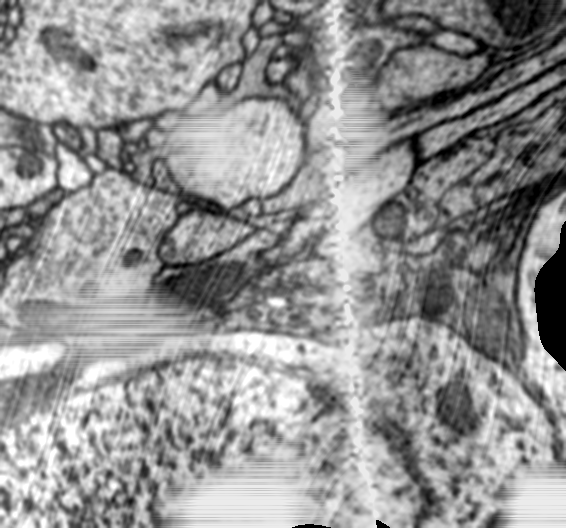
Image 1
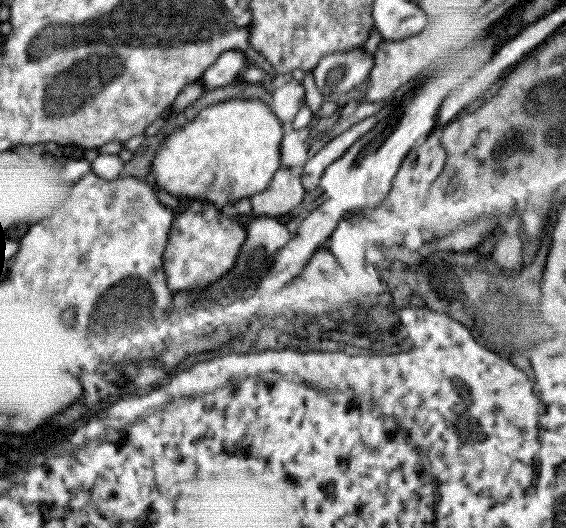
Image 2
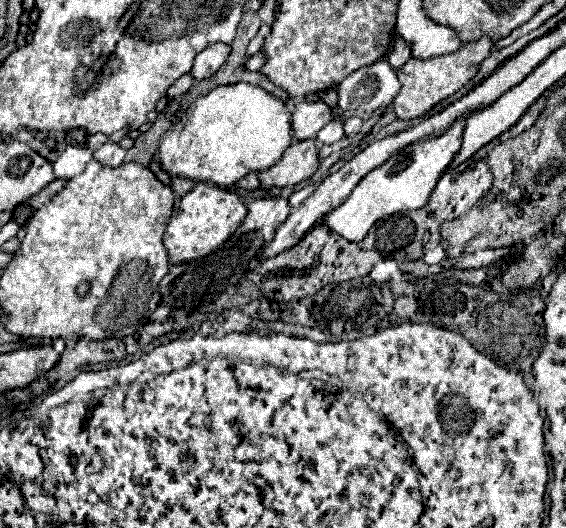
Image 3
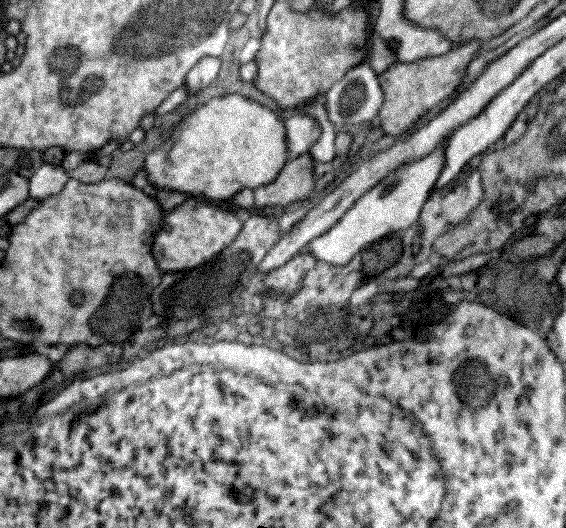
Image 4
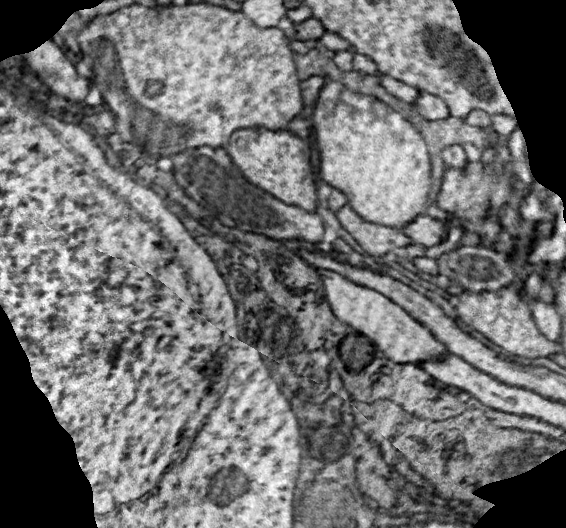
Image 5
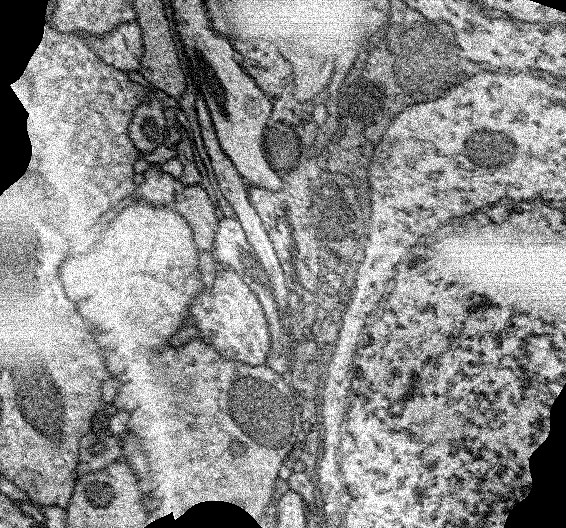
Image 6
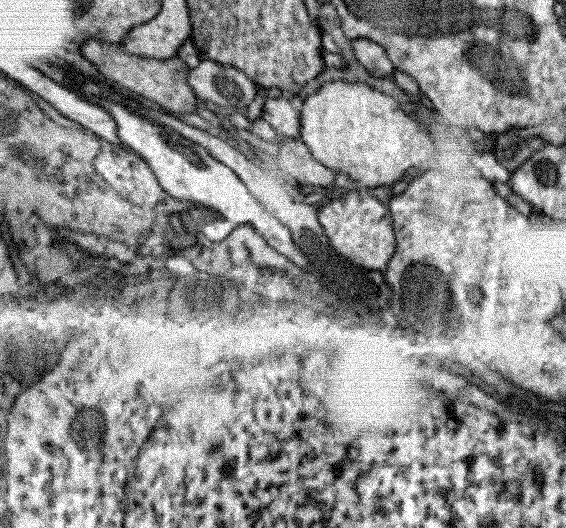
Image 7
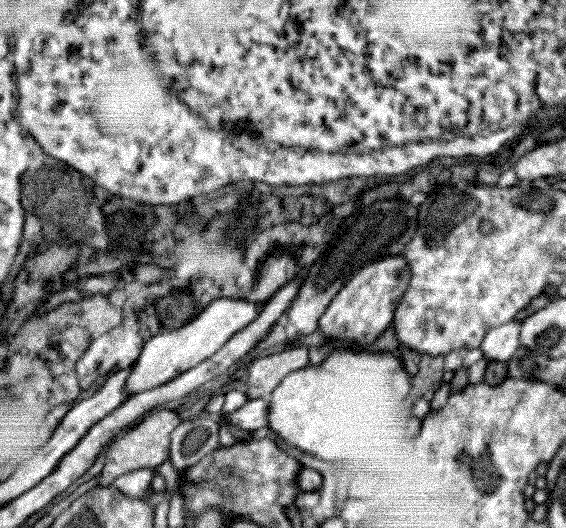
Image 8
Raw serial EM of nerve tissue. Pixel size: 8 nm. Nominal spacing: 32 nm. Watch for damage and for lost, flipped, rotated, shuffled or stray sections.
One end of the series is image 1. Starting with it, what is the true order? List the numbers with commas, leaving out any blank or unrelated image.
1, 5, 8, 4, 3, 7, 2, 6

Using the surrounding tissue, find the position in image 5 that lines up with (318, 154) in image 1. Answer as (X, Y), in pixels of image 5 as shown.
(409, 240)

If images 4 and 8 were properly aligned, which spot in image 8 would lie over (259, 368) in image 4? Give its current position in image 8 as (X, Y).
(295, 159)

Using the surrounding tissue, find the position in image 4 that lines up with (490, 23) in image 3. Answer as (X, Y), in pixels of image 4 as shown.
(480, 23)

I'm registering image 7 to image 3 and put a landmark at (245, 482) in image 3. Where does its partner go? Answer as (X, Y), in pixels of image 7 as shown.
(294, 477)

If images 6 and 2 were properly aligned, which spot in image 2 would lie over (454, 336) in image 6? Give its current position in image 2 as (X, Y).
(292, 482)

